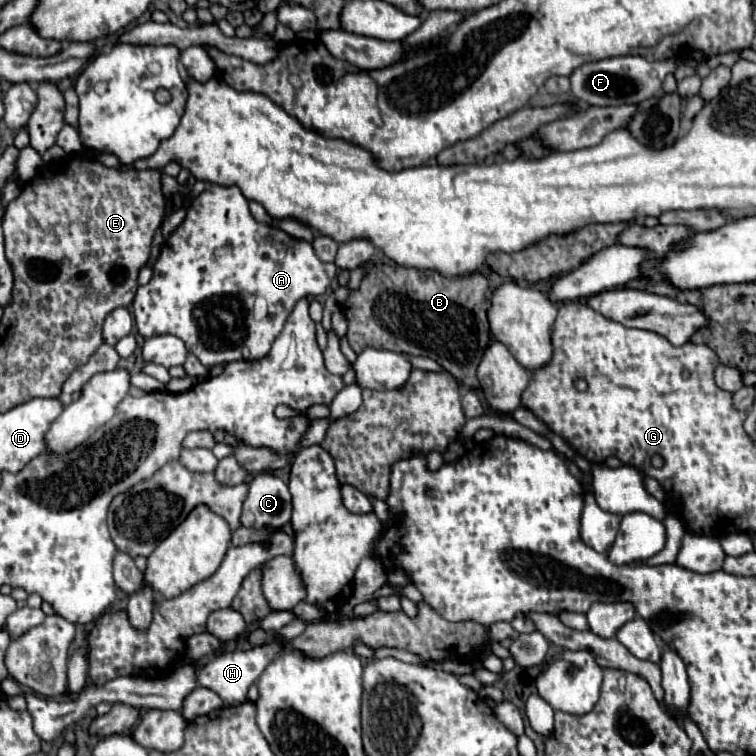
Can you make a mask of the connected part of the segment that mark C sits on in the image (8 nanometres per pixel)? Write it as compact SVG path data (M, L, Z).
M272 472L256 474L248 484L248 496L242 508L242 526L282 528L290 522L290 492L282 478Z

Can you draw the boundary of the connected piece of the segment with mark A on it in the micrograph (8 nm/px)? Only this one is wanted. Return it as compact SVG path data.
M210 186L204 190L186 212L184 222L166 238L154 274L146 286L140 286L132 302L138 334L152 338L154 334L174 334L182 338L188 350L206 366L230 364L236 360L264 358L276 336L282 332L292 308L306 296L320 296L336 278L334 264L320 262L306 240L292 238L280 228L260 224L248 210L248 200L236 186Z

